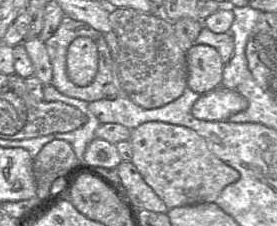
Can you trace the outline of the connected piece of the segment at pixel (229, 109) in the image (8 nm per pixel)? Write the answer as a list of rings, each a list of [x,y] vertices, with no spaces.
[[[223,87],[201,95],[192,107],[192,115],[204,121],[226,121],[244,111],[248,101],[240,93]]]

